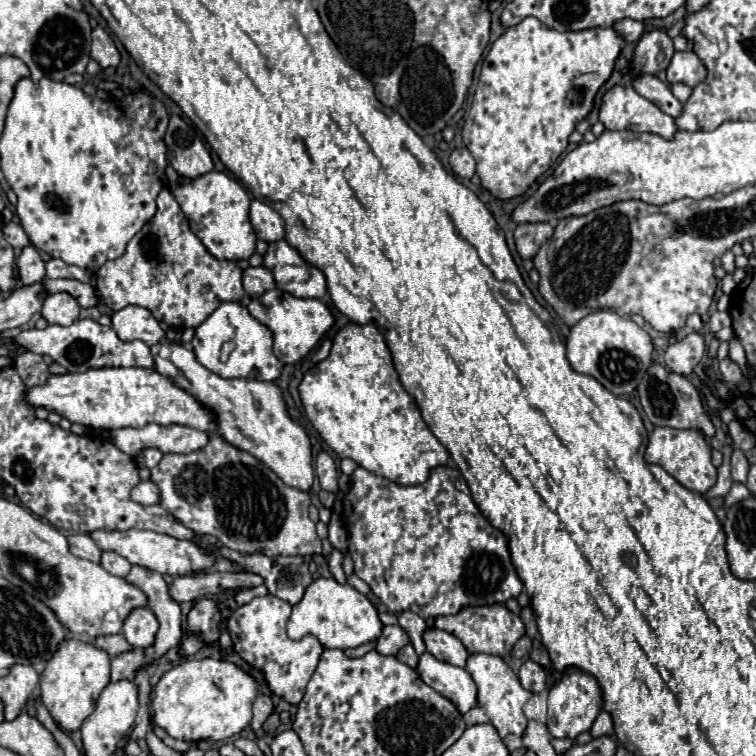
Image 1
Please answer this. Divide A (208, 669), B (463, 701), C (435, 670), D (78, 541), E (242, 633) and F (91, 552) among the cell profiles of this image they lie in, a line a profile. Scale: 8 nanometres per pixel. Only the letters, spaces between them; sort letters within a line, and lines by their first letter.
A
B C
D F
E

